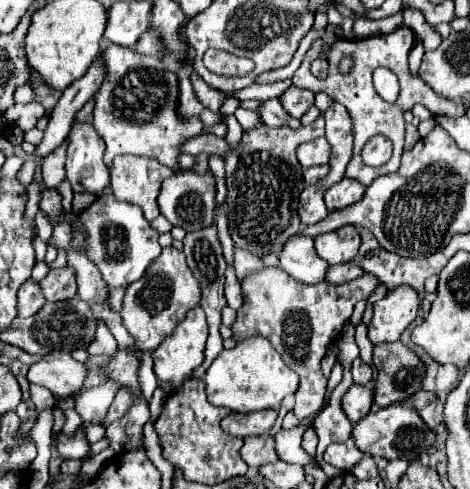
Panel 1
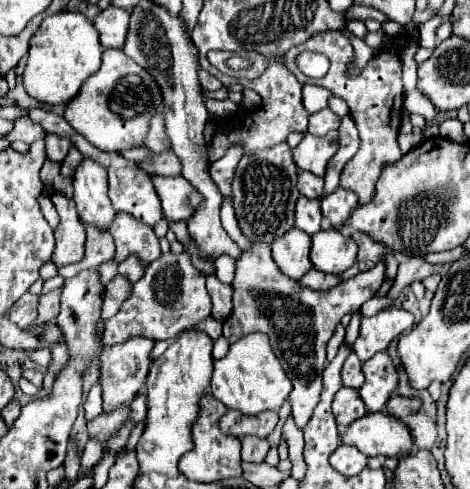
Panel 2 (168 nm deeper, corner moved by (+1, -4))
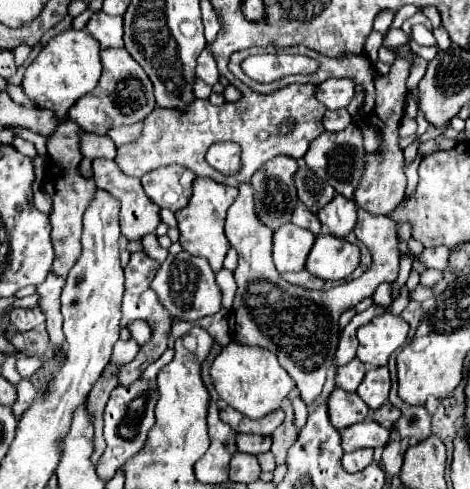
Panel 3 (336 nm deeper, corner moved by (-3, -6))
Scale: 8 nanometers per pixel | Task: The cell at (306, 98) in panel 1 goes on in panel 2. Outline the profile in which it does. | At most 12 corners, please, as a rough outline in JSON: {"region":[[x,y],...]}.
{"region":[[303,85],[303,105],[309,113],[327,107],[333,93],[325,87]]}

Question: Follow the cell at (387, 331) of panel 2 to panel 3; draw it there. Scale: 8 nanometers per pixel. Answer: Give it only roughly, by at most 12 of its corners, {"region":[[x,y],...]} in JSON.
{"region":[[385,311],[357,329],[357,357],[387,365],[409,323]]}

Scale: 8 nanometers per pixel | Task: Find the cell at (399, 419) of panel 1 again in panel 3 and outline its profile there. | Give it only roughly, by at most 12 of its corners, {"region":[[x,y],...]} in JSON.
{"region":[[365,419],[341,431],[345,453],[385,447],[391,429]]}

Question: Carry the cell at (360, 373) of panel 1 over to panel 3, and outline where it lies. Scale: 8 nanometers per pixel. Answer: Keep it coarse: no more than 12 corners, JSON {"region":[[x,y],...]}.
{"region":[[359,359],[337,369],[337,387],[355,391],[367,367]]}

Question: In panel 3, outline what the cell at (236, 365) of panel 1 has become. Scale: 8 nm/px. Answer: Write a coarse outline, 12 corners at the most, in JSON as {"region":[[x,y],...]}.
{"region":[[223,347],[219,397],[249,419],[281,409],[295,387],[265,347]]}

